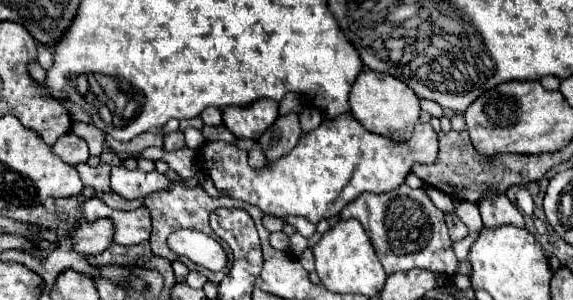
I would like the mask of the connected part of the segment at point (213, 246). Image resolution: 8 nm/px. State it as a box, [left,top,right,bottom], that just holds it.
[168,230,226,270]

